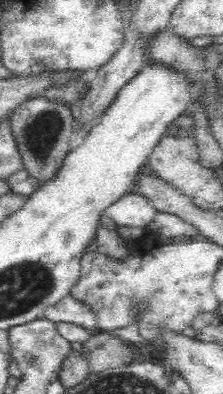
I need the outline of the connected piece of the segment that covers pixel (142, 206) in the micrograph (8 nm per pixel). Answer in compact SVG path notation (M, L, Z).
M127 193L123 195L117 203L113 203L107 211L105 217L113 219L115 223L123 225L123 227L147 227L153 219L153 213L157 209L153 209L155 205L151 205L151 201L139 193Z

